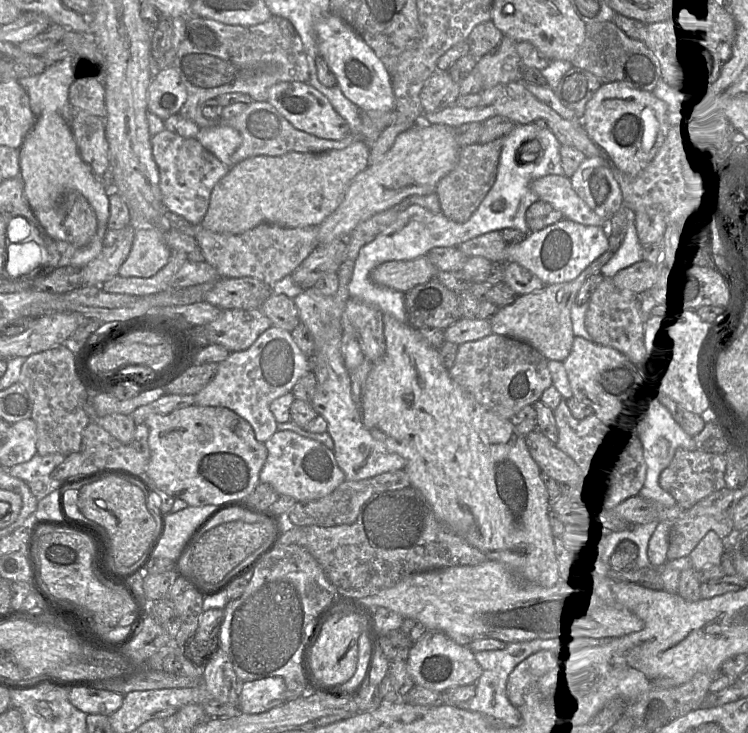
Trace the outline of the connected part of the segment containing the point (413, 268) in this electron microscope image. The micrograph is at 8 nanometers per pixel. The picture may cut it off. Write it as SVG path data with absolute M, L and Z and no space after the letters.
M424 255L413 260L384 262L371 271L370 279L377 285L405 293L435 278L437 272L437 268Z

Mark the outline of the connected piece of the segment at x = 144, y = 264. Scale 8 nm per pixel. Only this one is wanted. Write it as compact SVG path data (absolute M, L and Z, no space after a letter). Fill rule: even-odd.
M139 226L130 253L121 265L118 275L152 277L168 263L170 256L171 250L164 241L161 228Z

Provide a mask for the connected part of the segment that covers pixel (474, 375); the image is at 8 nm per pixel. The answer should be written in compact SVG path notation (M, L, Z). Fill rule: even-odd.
M492 333L460 344L448 372L451 379L473 395L478 403L498 416L512 420L523 407L540 400L542 393L552 385L548 361L530 344Z

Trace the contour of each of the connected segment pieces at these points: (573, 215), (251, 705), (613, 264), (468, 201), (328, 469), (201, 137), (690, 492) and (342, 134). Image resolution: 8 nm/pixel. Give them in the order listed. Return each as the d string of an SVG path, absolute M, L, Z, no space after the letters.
M546 175L533 180L530 189L539 200L549 203L560 211L563 218L583 225L606 226L603 218L596 214L574 191L566 175Z
M272 676L241 682L238 711L245 714L263 713L286 700L286 684L283 678Z
M629 212L629 220L621 246L602 266L604 278L612 278L619 270L643 259L644 247L640 243L635 225L635 213Z
M497 138L485 144L475 143L461 147L455 168L436 187L441 212L447 218L464 223L477 210L496 180L502 144L503 138Z
M284 430L276 431L264 444L268 454L259 480L269 484L278 495L290 496L296 502L314 501L329 495L346 480L333 450L316 440Z
M216 124L200 128L197 141L223 164L232 166L231 156L242 142L241 134L233 127Z
M677 448L671 463L659 476L659 485L675 499L677 505L683 510L688 510L714 492L726 488L724 479L726 466L725 454Z
M284 81L272 85L267 101L295 128L314 136L341 140L351 134L347 121L334 109L328 98L308 82Z

